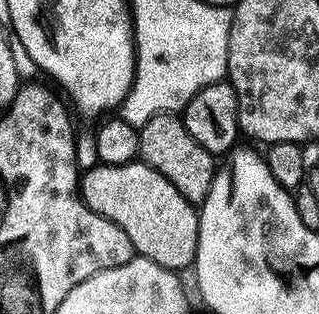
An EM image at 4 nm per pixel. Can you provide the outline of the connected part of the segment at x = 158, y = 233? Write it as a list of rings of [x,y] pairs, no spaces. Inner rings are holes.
[[[134,162],[127,166],[98,166],[88,169],[81,178],[81,196],[85,204],[95,214],[107,218],[107,222],[115,222],[131,238],[136,255],[146,256],[149,260],[159,260],[174,269],[181,270],[185,263],[190,263],[191,254],[197,251],[197,229],[199,227],[198,209],[163,174],[159,174],[144,162]]]

